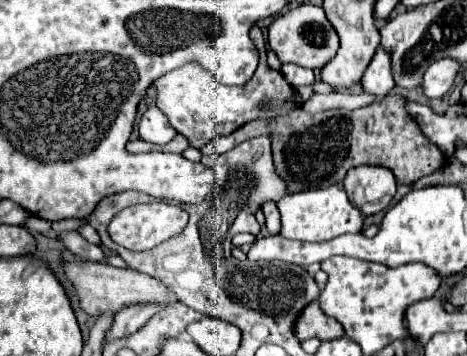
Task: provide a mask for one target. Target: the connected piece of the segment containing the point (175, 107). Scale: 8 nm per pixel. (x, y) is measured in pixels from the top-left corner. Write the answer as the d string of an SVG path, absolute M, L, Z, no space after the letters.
M257 24L253 28L257 28L259 66L247 84L223 86L211 76L211 72L205 72L205 68L201 68L195 62L181 66L173 72L167 72L153 82L153 86L157 90L157 108L169 118L171 126L189 140L189 144L193 148L203 148L213 138L227 136L229 132L241 128L241 124L255 120L255 118L263 118L263 114L259 114L259 110L257 110L261 100L275 100L279 104L283 104L285 110L275 110L273 116L289 112L287 100L291 98L291 86L285 82L281 72L275 72L267 66L267 60L265 60L267 50L265 50L265 40L263 40L261 28Z

